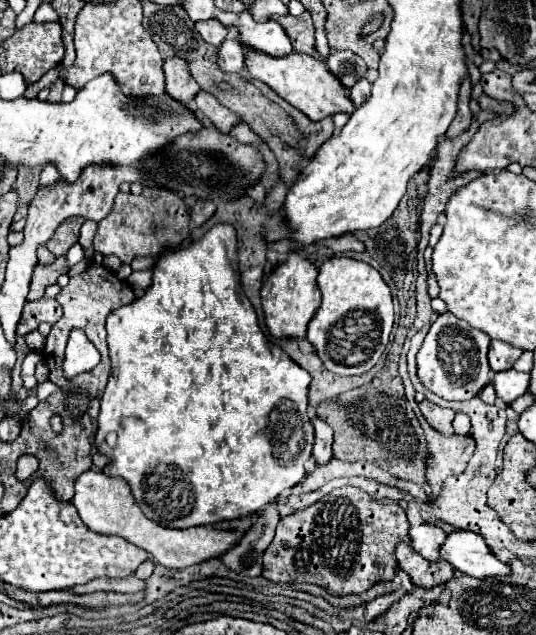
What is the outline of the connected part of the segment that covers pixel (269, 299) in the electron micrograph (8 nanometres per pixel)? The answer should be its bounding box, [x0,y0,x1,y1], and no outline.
[262,254,320,338]

